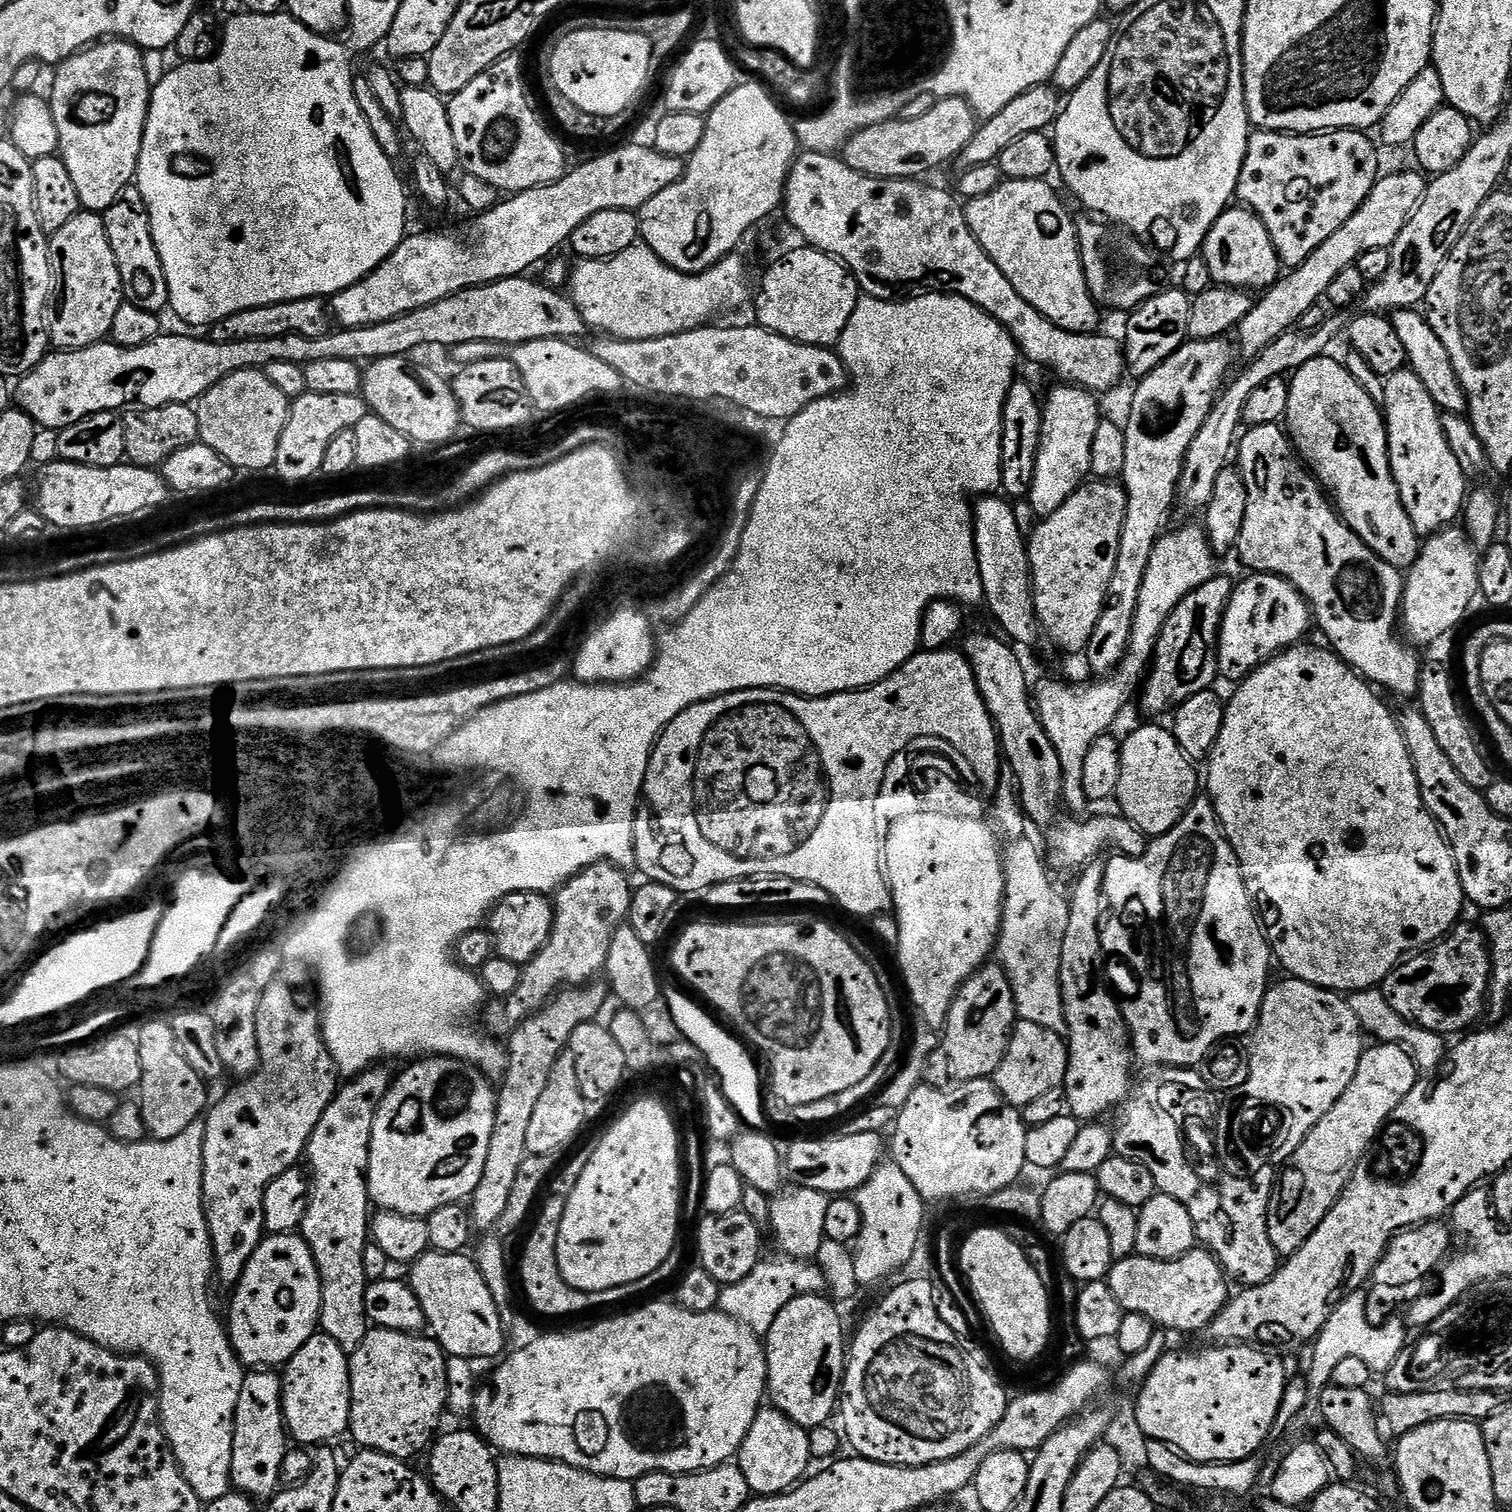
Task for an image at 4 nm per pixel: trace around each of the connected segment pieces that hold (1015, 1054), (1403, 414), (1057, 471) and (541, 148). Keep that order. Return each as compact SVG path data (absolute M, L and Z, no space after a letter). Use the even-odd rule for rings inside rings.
M1017 1019L1012 1037L1008 1040L1006 1054L996 1071L994 1083L1008 1104L1022 1110L1027 1104L1034 1102L1034 1098L1061 1087L1067 1069L1068 1045L1065 1037L1053 1030L1038 1026L1035 1022Z
M1406 366L1387 377L1384 386L1382 415L1388 430L1388 457L1394 482L1416 535L1421 538L1434 536L1461 519L1469 491L1468 480L1444 433L1444 424L1440 421L1442 413L1434 398L1430 398L1426 386L1422 386L1422 378Z
M1060 386L1043 401L1044 421L1042 438L1038 446L1038 458L1034 462L1034 482L1028 488L1028 500L1037 518L1054 514L1058 506L1070 498L1092 476L1090 466L1090 445L1098 430L1102 413L1093 393L1075 386Z
M509 54L504 56L498 62L494 62L486 70L482 70L482 74L478 74L478 78L474 78L474 82L466 82L466 86L462 86L462 90L458 90L447 101L448 117L450 118L450 130L454 130L454 142L457 144L457 154L459 163L464 164L463 171L474 178L482 178L482 182L490 182L490 186L500 189L504 194L515 194L525 192L531 188L539 188L542 184L553 184L564 177L566 165L564 165L564 148L558 141L552 137L552 132L546 125L540 121L538 113L532 109L532 104L528 101L528 84L524 81L524 60L520 54Z

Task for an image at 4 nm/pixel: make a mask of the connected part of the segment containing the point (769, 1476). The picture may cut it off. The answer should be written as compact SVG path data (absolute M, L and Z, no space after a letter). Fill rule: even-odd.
M761 1407L738 1453L740 1469L746 1474L753 1494L757 1497L779 1496L797 1487L809 1475L808 1464L811 1465L813 1459L808 1433L809 1429L798 1426L777 1408Z

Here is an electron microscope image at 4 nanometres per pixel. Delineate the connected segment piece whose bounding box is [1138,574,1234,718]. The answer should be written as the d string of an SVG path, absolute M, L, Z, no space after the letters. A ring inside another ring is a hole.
M1217 574L1211 580L1198 586L1166 618L1160 636L1156 639L1156 650L1152 654L1142 691L1138 696L1140 708L1148 718L1160 718L1163 712L1171 713L1186 698L1202 694L1211 689L1212 683L1220 676L1216 643L1220 640L1220 624L1224 611L1232 598L1234 580Z

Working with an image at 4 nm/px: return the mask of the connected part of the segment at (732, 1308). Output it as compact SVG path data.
M826 1238L818 1252L816 1262L795 1260L783 1254L776 1254L773 1260L761 1259L760 1263L754 1266L754 1270L750 1270L750 1274L742 1278L742 1282L721 1287L719 1311L742 1322L742 1326L749 1328L755 1336L764 1338L767 1337L770 1326L774 1326L774 1318L778 1318L778 1310L782 1310L786 1302L806 1294L820 1294L825 1291L824 1276L830 1286L831 1297L837 1301L848 1300L858 1291L853 1255L847 1245Z

